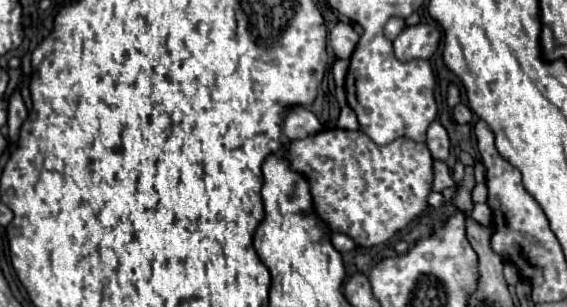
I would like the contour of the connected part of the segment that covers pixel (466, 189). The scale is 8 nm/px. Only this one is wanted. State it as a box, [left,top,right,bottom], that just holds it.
[455,166,475,212]

